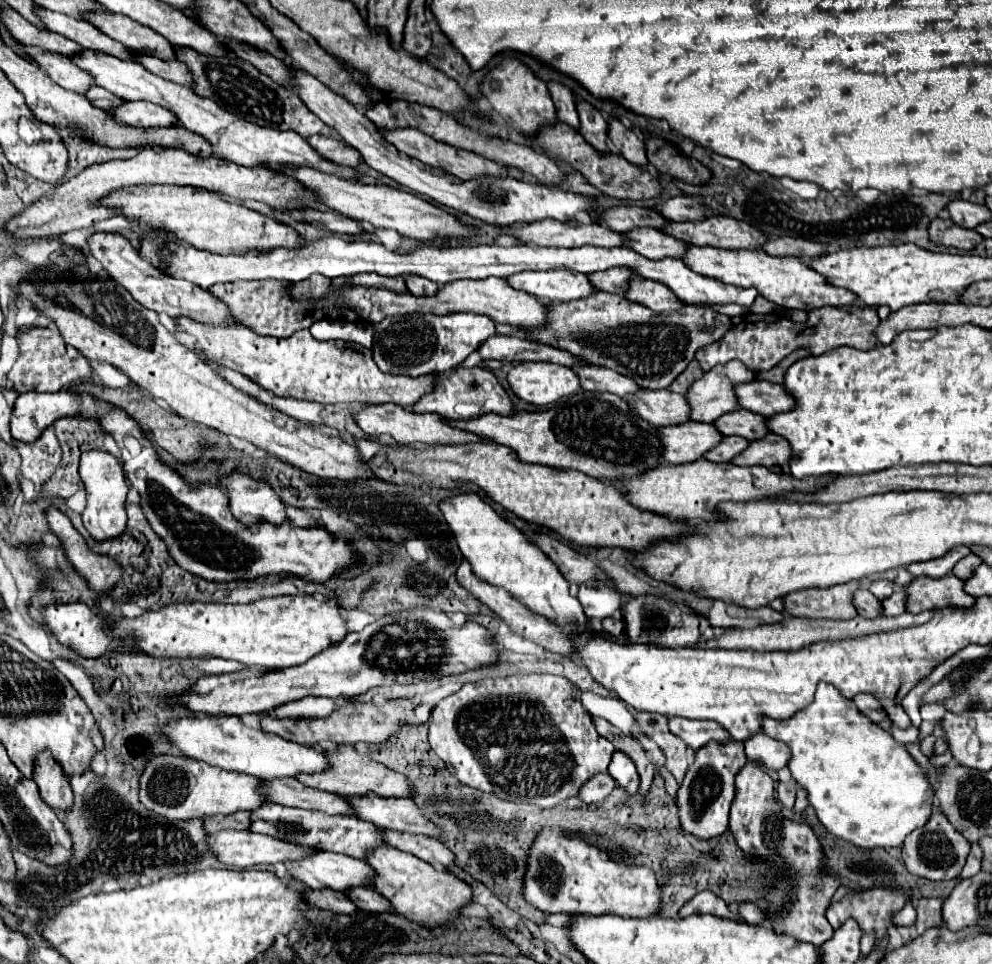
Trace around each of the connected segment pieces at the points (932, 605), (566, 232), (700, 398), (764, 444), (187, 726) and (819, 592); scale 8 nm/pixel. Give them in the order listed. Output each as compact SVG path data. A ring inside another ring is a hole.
M947 575L941 579L933 577L919 577L907 587L907 611L911 613L921 613L927 609L941 609L945 605L963 605L971 607L975 605L975 597L965 593L965 581Z
M535 221L525 227L505 227L503 233L509 233L517 239L521 239L527 245L545 245L545 247L619 247L623 245L623 233L617 233L609 229L607 225L601 225L597 221L583 225L577 221Z
M729 361L707 371L685 395L693 409L693 421L713 423L721 415L737 411L739 401L735 397L735 387L751 381L755 381L755 373L739 361Z
M769 433L759 441L751 441L751 445L735 457L735 465L763 465L775 473L787 473L791 461L791 445L785 437L777 433Z
M211 715L183 717L183 719L169 721L163 727L163 733L169 737L173 745L181 749L185 757L201 759L201 761L207 761L209 765L215 765L227 771L249 773L263 781L297 777L301 773L313 775L313 773L323 773L329 769L327 755L321 749L303 747L275 733L247 727L239 717L211 717Z
M851 581L851 583L843 583L843 585L831 585L827 589L819 589L819 587L811 587L811 589L801 589L795 593L789 593L785 597L785 611L789 611L795 617L811 617L811 619L851 619L857 615L855 605L853 605L853 595L855 591L861 587L861 581Z

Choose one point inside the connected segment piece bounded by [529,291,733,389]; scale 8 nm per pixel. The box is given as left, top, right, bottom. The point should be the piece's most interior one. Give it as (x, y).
(653, 348)

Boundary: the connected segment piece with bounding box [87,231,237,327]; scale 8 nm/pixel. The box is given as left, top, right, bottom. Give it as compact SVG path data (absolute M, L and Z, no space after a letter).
M97 231L87 239L87 245L89 245L89 255L103 265L103 269L111 275L111 279L121 287L125 287L133 295L133 299L145 305L147 309L153 309L157 313L167 313L169 317L189 317L207 325L225 325L225 327L237 325L237 321L231 317L229 307L221 299L201 289L199 285L191 285L185 279L175 279L155 269L151 263L147 263L137 255L137 249L131 247L131 243L121 233Z

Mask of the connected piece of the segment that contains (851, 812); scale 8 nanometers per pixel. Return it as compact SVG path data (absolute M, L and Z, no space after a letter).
M819 683L815 699L805 709L797 711L789 719L771 719L763 715L763 733L783 741L791 749L789 771L799 787L807 791L809 803L815 807L815 813L823 827L835 837L849 841L857 847L899 847L903 839L917 827L923 827L933 811L933 799L929 795L929 781L907 749L897 743L885 729L871 723L837 687L829 683Z

